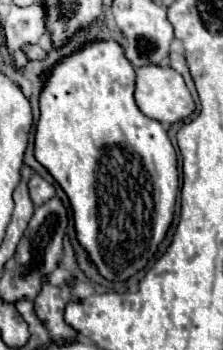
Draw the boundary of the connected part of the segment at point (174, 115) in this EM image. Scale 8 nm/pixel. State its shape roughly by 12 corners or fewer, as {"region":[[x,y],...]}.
{"region":[[172,67],[136,69],[138,109],[172,125],[194,99]]}

